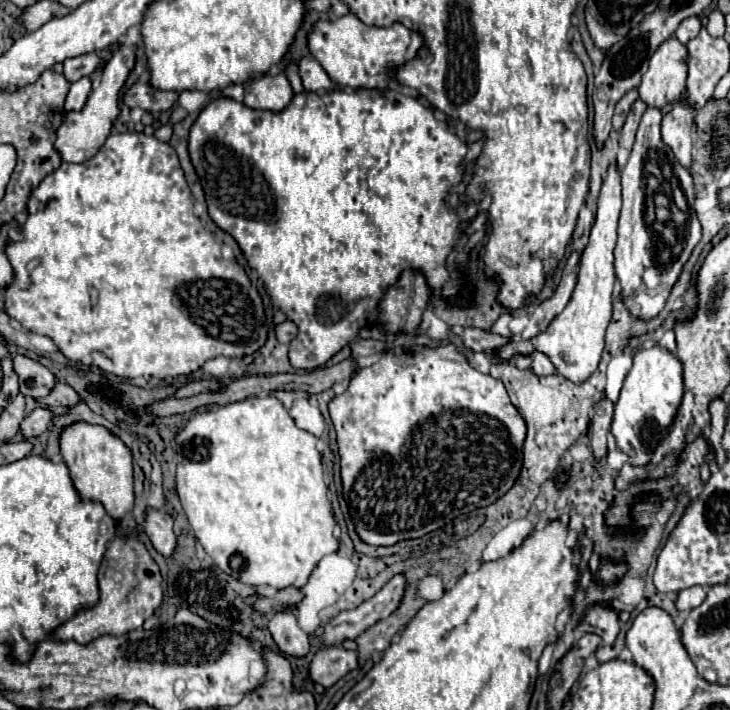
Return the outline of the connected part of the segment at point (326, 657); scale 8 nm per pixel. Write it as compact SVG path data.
M343 646L319 650L311 662L311 680L325 688L331 688L339 678L357 668L355 656L355 650L345 650Z

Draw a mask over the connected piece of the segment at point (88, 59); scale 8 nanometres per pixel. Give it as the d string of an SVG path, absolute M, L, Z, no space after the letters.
M83 54L67 58L67 62L63 62L63 74L69 82L77 82L83 76L91 76L97 70L99 62L101 62L99 54Z

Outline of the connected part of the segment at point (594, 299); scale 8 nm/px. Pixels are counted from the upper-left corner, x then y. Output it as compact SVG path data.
M613 164L605 176L599 202L597 202L597 218L591 228L589 244L581 256L579 262L579 278L577 286L573 290L573 296L565 310L549 324L545 334L537 336L537 340L513 340L513 348L521 348L521 352L531 354L533 350L545 352L557 372L571 380L573 384L585 382L595 370L601 360L603 352L603 336L605 328L611 320L611 294L613 286L617 282L613 272L613 248L617 242L617 218L621 210L621 180L619 180L619 168Z

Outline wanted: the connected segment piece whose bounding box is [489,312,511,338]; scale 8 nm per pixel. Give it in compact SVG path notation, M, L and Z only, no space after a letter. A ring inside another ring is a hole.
M507 312L507 314L503 314L493 326L491 326L491 330L489 332L497 332L497 334L501 334L501 336L509 336L511 338L511 332L509 332L509 320L511 320L511 314Z

